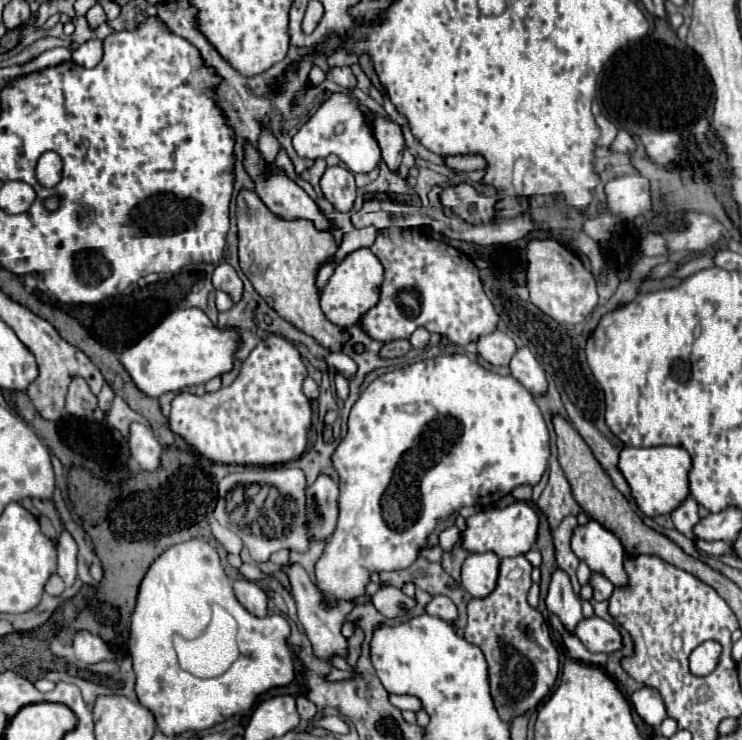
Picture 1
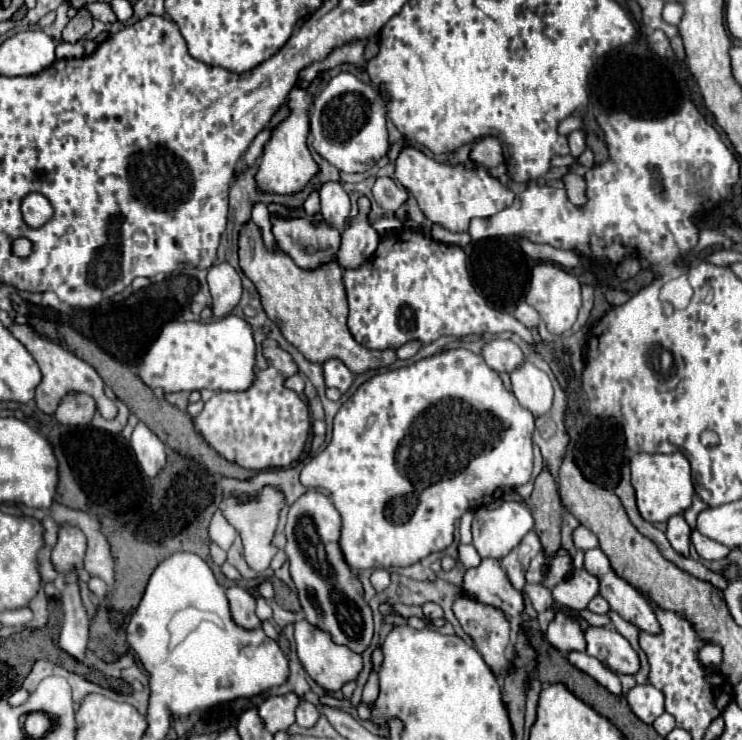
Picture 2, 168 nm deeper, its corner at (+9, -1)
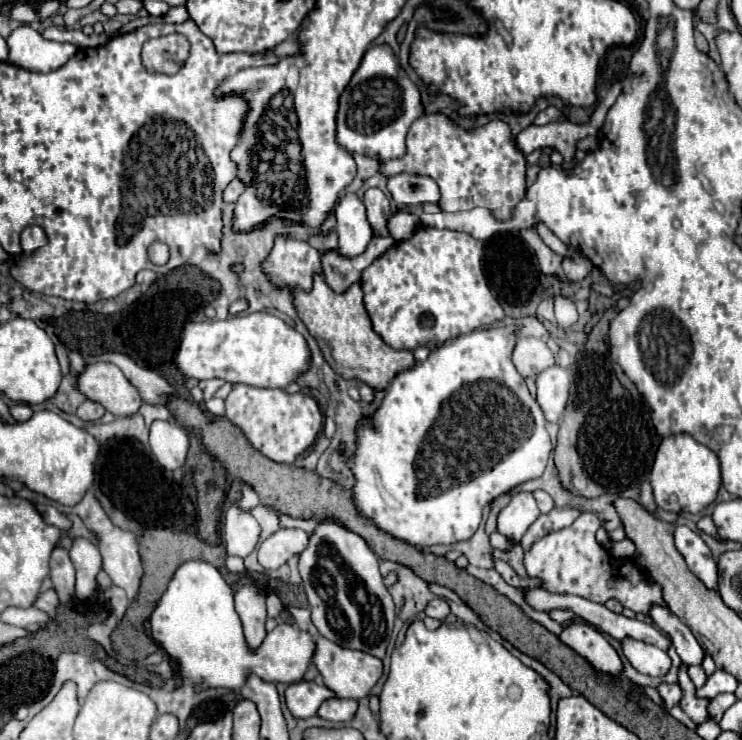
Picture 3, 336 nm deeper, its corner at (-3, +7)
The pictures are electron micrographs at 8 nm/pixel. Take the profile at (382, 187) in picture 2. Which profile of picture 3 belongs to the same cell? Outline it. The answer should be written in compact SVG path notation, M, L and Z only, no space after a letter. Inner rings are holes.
M400 173L388 179L388 191L398 205L424 205L438 203L440 191L432 177Z

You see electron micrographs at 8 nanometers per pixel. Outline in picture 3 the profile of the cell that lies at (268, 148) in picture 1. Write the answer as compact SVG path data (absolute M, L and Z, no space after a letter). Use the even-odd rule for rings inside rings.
M278 237L274 249L262 261L262 273L276 289L310 291L314 275L322 275L320 253L304 241Z

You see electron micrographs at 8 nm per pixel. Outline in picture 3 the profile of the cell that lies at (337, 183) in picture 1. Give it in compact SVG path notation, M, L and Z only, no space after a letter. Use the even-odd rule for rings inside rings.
M346 193L336 205L336 231L338 231L338 253L344 257L356 257L366 251L374 231L366 219L364 203L354 195Z

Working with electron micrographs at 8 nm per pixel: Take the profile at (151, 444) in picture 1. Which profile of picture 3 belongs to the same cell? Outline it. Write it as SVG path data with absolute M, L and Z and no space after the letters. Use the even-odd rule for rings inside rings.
M154 421L150 427L150 447L164 469L176 471L186 463L190 443L182 427L168 421Z

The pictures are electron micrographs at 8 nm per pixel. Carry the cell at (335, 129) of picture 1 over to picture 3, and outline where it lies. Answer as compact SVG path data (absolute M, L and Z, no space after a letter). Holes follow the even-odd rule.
M372 45L340 97L338 143L350 153L368 155L372 159L384 159L386 155L388 159L400 159L406 151L406 133L412 121L422 115L422 95L408 73L394 63L392 47Z

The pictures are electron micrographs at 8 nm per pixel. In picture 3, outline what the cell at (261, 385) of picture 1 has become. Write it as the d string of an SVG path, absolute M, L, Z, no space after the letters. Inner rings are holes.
M234 385L226 399L226 417L244 431L246 439L260 453L278 463L292 463L298 455L306 453L322 431L322 411L316 401L304 393L288 395L284 389Z

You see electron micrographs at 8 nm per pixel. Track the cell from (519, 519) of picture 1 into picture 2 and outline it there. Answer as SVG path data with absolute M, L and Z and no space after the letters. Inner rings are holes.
M506 501L496 509L482 507L472 521L472 545L480 557L502 559L532 527L532 513L522 503Z

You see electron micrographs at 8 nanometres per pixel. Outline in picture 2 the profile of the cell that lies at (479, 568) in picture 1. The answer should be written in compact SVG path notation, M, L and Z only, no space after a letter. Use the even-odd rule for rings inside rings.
M482 559L478 567L466 569L462 591L476 601L500 607L510 617L518 617L524 609L522 593L510 585L498 559Z

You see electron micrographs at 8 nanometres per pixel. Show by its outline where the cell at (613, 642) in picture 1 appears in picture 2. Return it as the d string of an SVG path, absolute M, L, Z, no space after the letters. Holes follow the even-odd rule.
M586 627L586 655L596 657L598 661L608 661L608 667L616 673L636 673L638 671L638 655L630 647L630 643L610 627Z

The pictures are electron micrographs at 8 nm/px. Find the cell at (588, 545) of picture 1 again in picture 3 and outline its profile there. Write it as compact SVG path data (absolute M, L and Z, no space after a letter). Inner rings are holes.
M654 605L650 611L650 619L666 633L672 637L674 649L680 655L680 659L686 665L698 665L702 667L702 661L706 657L704 649L700 647L700 643L696 641L696 637L692 635L692 631L680 621L676 619L676 615L672 615L666 607Z

